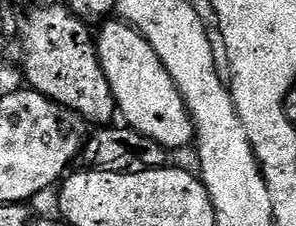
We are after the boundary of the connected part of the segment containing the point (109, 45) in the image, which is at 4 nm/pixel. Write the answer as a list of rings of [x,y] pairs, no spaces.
[[[114,21],[103,22],[101,24],[101,27],[103,26],[102,32],[97,32],[96,35],[98,60],[102,66],[104,77],[114,94],[117,110],[120,112],[121,118],[122,115],[126,118],[123,119],[125,126],[131,127],[133,131],[140,132],[144,137],[148,137],[160,145],[164,145],[167,152],[170,153],[180,150],[181,147],[188,146],[189,143],[191,146],[196,139],[194,120],[191,119],[190,110],[187,109],[184,97],[180,93],[180,89],[172,81],[168,69],[164,69],[160,57],[156,57],[150,42],[136,28],[131,27],[125,21],[110,22]]]

